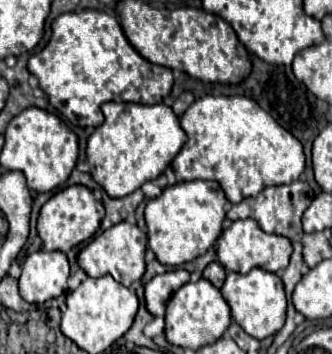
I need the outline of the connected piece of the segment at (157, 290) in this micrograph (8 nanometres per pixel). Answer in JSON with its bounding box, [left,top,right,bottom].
[145,269,189,315]

